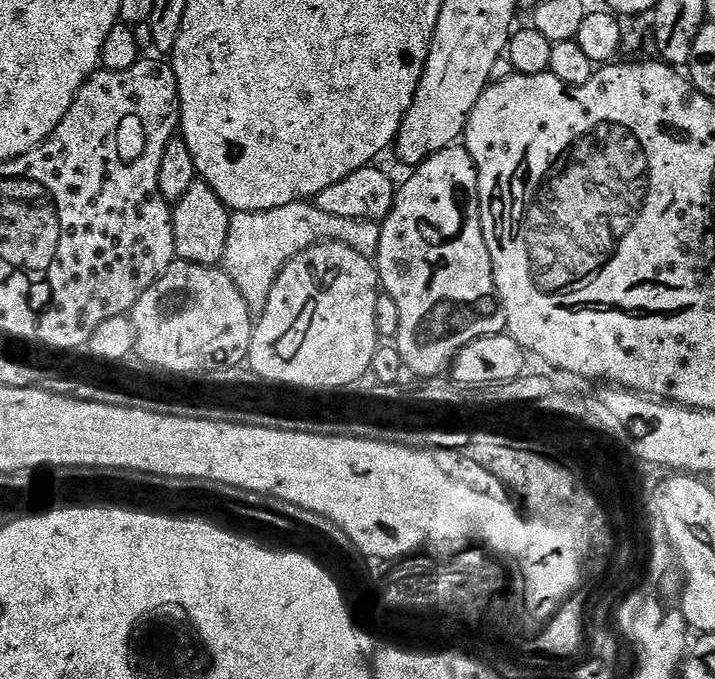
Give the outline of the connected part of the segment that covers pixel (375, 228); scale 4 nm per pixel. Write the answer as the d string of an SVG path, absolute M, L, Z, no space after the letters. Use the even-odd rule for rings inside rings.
M302 200L274 210L232 212L222 267L234 286L238 286L242 298L246 298L249 310L259 314L263 312L266 302L270 302L270 290L284 267L299 252L305 252L315 244L323 244L325 240L339 240L358 250L358 254L372 258L378 250L380 224L362 218L334 218L334 214L326 214L315 203Z

